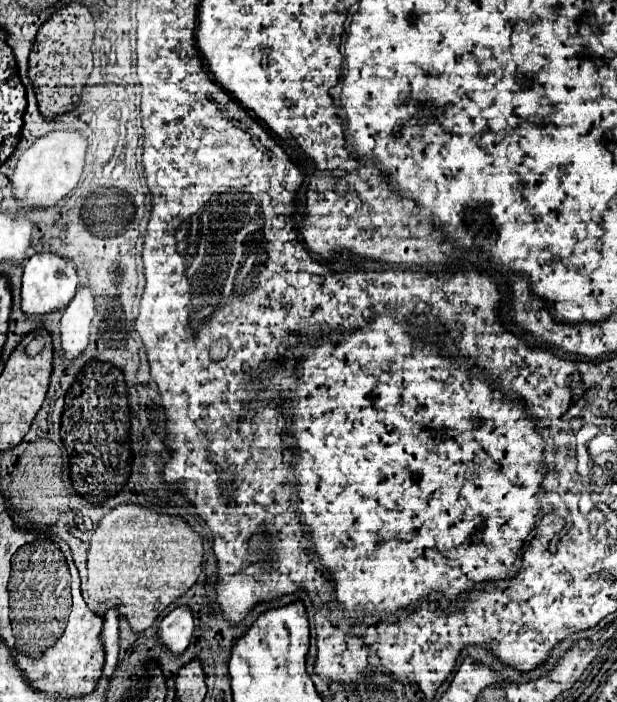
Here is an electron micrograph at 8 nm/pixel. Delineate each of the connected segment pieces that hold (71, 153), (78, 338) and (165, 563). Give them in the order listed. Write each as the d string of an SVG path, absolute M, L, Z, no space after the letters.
M58 130L38 138L20 158L12 176L12 196L18 200L18 210L58 206L78 184L84 168L86 140L72 130Z
M78 288L72 304L68 304L68 308L62 312L60 340L62 340L64 364L72 364L72 360L76 360L86 350L94 312L96 312L96 304L92 290Z
M122 504L110 510L96 528L86 566L80 568L80 580L90 602L118 608L132 632L144 632L198 580L200 570L202 538L182 518Z

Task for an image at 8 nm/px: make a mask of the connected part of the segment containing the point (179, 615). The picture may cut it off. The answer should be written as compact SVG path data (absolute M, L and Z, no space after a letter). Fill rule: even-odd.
M182 606L172 610L158 626L158 642L162 648L170 650L174 656L180 656L186 652L190 640L192 640L194 620L190 614L190 608Z

